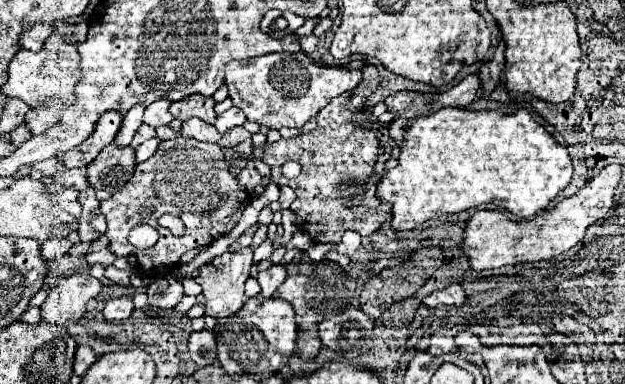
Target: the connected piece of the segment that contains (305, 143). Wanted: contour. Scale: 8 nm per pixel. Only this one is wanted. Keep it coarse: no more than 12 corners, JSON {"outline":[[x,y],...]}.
{"outline":[[378,70],[316,116],[316,130],[266,144],[272,172],[296,160],[290,208],[314,242],[368,236],[380,216],[384,148],[354,126]]}

